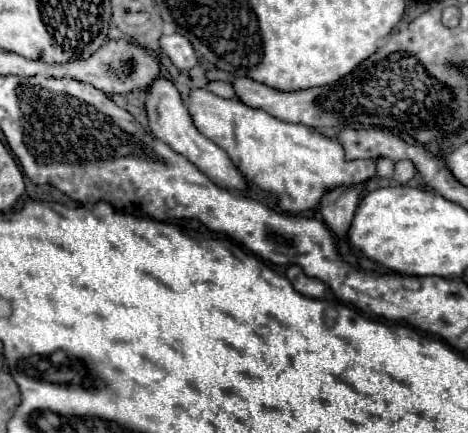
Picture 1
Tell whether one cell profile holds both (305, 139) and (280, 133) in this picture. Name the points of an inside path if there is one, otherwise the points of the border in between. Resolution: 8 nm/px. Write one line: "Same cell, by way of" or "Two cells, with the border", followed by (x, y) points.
Same cell, by way of (282, 128)

